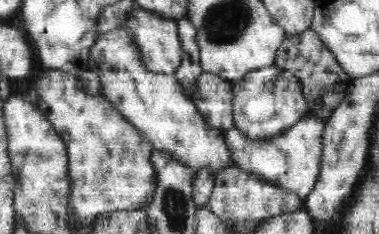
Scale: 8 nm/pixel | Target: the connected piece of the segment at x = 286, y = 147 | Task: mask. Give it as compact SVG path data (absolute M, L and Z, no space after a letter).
M307 114L291 127L271 138L273 145L277 145L277 149L281 153L285 153L285 159L287 159L287 173L281 175L275 181L275 184L283 189L295 192L303 203L307 200L307 195L313 191L313 187L319 179L322 166L322 135L325 133L325 127L325 120Z

